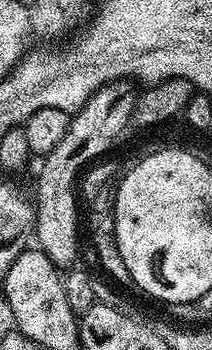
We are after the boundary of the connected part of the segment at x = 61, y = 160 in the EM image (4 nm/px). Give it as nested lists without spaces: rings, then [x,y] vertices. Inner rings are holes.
[[[127,81],[100,87],[97,93],[93,93],[93,97],[89,97],[89,101],[85,101],[83,107],[71,115],[69,133],[65,133],[65,138],[57,144],[57,149],[53,149],[53,153],[42,160],[43,168],[35,183],[35,193],[33,191],[33,239],[34,242],[39,242],[36,243],[38,250],[43,251],[45,257],[49,257],[49,261],[53,261],[57,268],[70,268],[70,263],[79,255],[80,200],[77,198],[77,180],[84,168],[108,154],[106,151],[118,141],[119,134],[129,127],[137,98],[136,89],[134,91],[131,87],[134,86]]]

